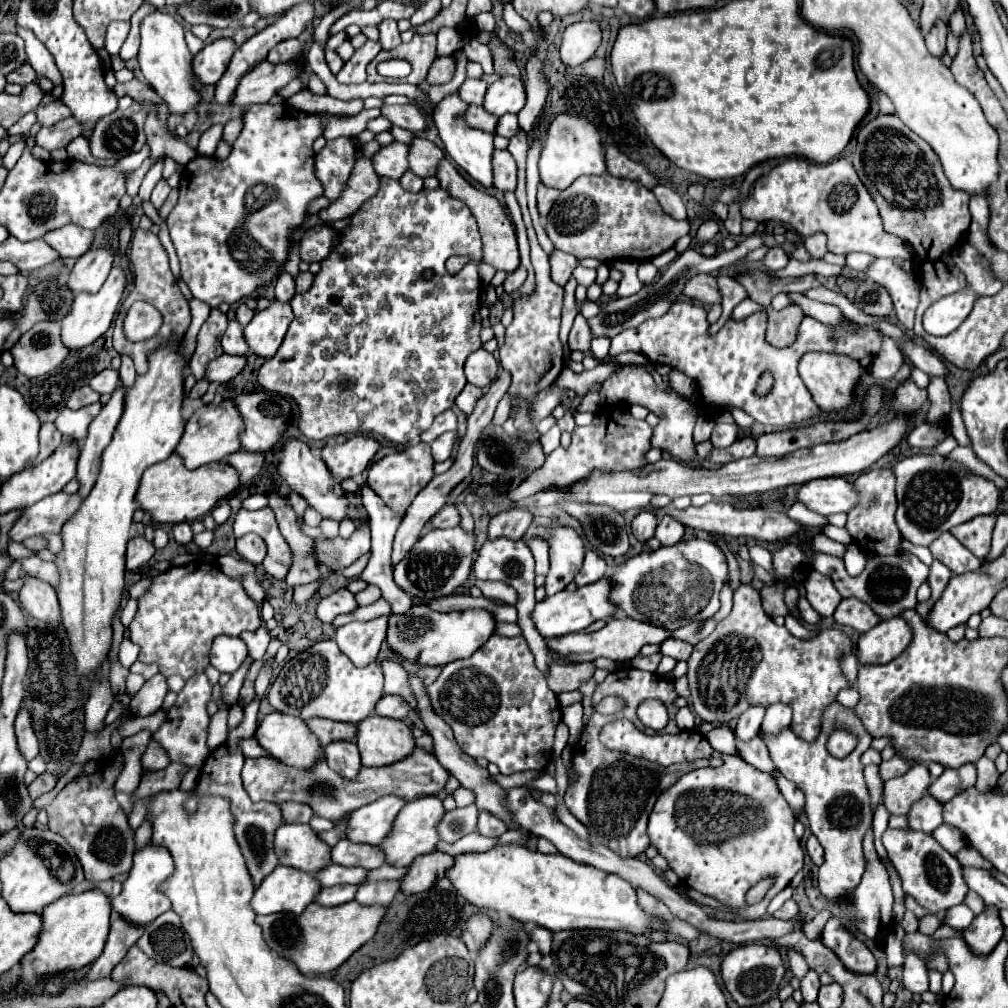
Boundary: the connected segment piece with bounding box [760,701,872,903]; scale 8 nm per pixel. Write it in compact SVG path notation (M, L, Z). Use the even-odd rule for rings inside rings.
M834 701L834 705L828 705L828 709L824 709L820 737L816 737L816 741L812 743L796 737L796 733L792 733L792 727L784 727L778 735L772 737L760 733L760 737L764 739L776 769L786 779L794 781L796 787L804 793L810 829L824 847L824 863L818 869L818 887L826 899L836 903L836 897L844 897L842 893L856 889L864 873L862 837L872 827L872 809L862 775L864 765L860 765L860 755L870 747L872 735L866 733L864 725L860 725L860 717L856 717L854 709L848 709ZM834 723L840 723L858 735L858 747L844 759L832 757L826 749L826 739L832 733Z

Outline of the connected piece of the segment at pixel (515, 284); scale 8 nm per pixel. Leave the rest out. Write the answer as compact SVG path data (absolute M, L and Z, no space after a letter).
M520 265L516 271L512 271L512 273L506 277L506 281L504 281L502 287L504 287L506 293L512 293L512 291L516 291L524 281L526 281L526 267Z

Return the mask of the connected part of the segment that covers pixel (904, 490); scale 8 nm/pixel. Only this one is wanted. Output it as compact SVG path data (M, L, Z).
M912 455L898 461L892 471L898 483L896 523L902 537L914 545L928 547L936 537L940 537L944 531L950 531L954 525L966 523L976 515L994 513L998 507L1000 491L990 479L974 475L958 461L952 461L944 455Z

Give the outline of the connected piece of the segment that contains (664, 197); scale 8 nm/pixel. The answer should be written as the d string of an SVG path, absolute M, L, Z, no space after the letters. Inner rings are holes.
M658 185L652 191L668 215L678 220L685 219L685 205L678 193L665 185Z

